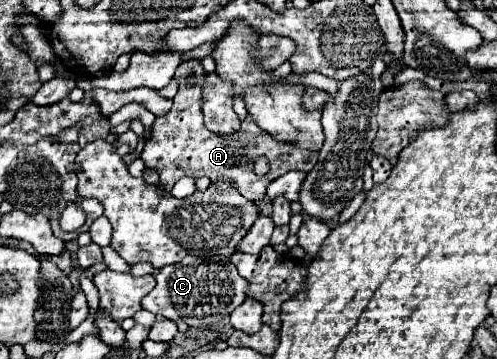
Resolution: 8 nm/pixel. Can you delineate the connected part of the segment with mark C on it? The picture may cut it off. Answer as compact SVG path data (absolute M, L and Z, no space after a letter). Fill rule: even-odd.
M184 257L180 263L174 265L166 265L158 271L156 275L156 287L142 299L142 309L154 313L154 315L162 315L174 323L184 321L188 327L194 329L212 329L218 323L226 323L230 313L244 303L244 299L248 297L248 281L242 279L236 273L236 267L228 261L228 257Z

